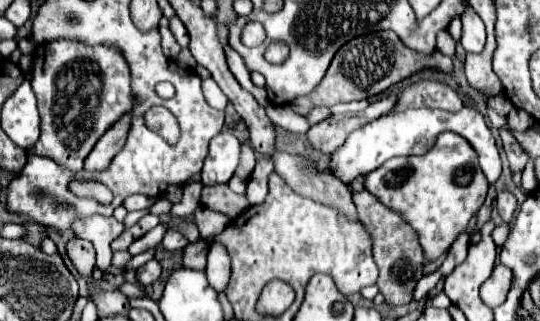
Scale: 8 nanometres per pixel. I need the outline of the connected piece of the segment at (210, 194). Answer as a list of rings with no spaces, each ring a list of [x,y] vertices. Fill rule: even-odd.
[[[210,185],[202,189],[202,205],[234,219],[248,207],[248,199],[244,195],[232,193],[228,185]]]

